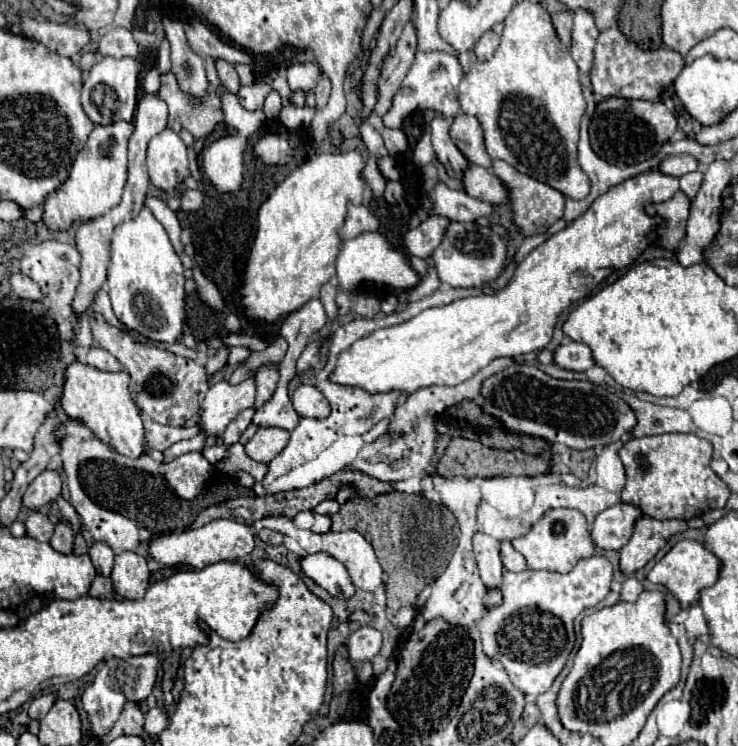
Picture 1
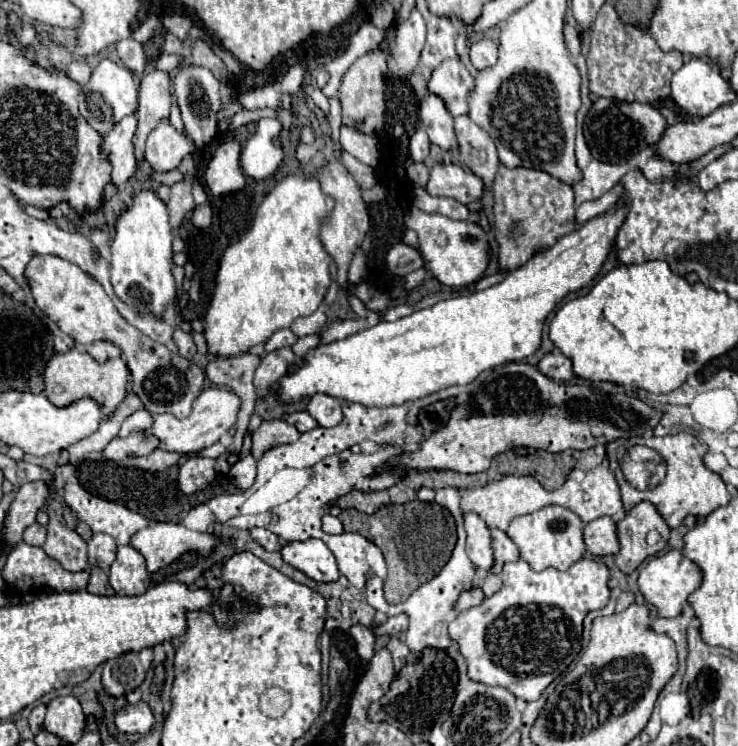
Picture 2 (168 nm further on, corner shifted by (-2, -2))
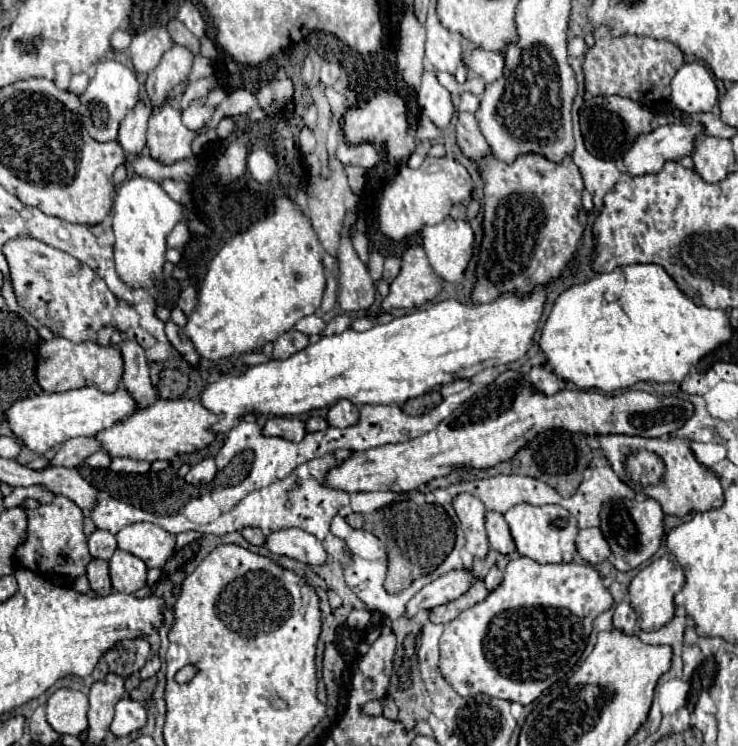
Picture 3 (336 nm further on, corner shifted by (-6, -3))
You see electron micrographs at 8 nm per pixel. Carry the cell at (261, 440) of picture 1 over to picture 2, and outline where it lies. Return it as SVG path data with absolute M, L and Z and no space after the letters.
M284 420L262 422L262 426L252 434L250 454L256 460L260 460L260 456L264 456L264 452L268 452L268 448L274 448L276 444L292 444L298 438L300 438L300 432Z

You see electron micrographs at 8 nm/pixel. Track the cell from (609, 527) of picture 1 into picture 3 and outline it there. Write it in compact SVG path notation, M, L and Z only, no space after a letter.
M598 527L580 529L580 533L576 537L576 551L590 565L602 563L610 557L610 547L608 547L608 543L602 537Z

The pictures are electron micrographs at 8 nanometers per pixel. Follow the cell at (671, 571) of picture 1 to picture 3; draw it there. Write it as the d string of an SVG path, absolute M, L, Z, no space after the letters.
M660 557L638 571L638 575L630 581L628 595L632 609L636 609L636 613L640 615L642 631L656 631L674 617L674 595L682 589L682 585L684 585L684 571L670 557Z

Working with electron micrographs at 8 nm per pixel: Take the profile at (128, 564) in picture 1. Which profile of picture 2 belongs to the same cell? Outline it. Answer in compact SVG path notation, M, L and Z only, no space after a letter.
M118 546L118 556L110 566L110 586L118 596L138 596L150 588L144 556L132 546Z

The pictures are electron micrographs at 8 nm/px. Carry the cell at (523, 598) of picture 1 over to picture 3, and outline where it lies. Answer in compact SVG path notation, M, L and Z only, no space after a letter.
M528 557L512 559L504 569L500 587L474 607L462 611L454 621L444 625L440 637L440 673L460 697L490 695L496 699L532 703L544 689L560 681L580 659L592 621L612 607L612 595L602 585L602 577L590 565L582 563L538 563Z

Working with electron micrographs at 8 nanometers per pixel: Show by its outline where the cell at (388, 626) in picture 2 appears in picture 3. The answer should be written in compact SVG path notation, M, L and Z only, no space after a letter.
M454 569L448 571L444 575L440 575L436 581L424 585L406 605L406 615L408 617L416 617L422 611L428 611L432 607L450 603L454 599L458 599L460 595L464 595L474 583L478 581L478 577L468 571L468 569Z

